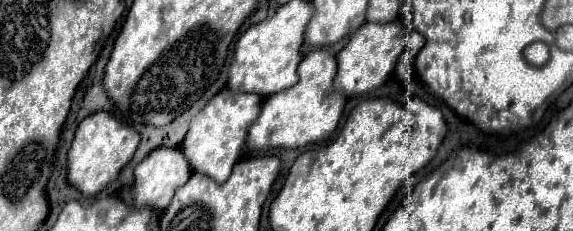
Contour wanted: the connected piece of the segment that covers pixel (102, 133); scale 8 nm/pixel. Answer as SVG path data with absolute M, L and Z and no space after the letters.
M99 111L85 117L75 131L75 137L67 155L67 161L69 161L67 181L87 197L97 195L131 161L135 149L139 147L139 141L141 141L141 135L133 127L115 119L111 113Z

